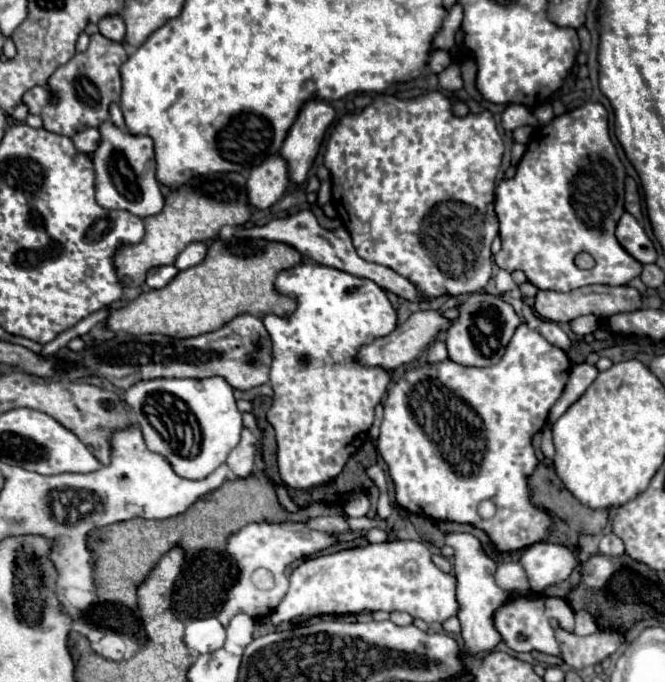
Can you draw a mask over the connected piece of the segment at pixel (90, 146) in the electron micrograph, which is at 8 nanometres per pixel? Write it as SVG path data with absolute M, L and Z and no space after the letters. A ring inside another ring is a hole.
M89 128L89 130L83 130L81 134L75 134L73 142L75 142L75 146L77 146L79 152L93 154L97 150L99 142L101 142L101 134L99 134L97 128Z

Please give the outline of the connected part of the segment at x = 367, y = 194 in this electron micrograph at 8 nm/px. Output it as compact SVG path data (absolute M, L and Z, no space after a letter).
M429 92L415 100L399 100L395 96L377 96L371 106L363 108L357 114L345 114L335 130L329 136L327 152L325 152L325 166L331 170L333 178L333 206L337 208L337 214L343 222L343 226L349 230L353 238L353 246L357 254L375 264L383 264L405 276L409 282L417 286L417 290L425 296L443 296L443 294L469 294L483 290L491 278L491 242L499 232L497 216L493 212L495 202L495 178L501 166L503 158L503 140L497 132L497 122L489 110L483 110L479 114L469 112L467 116L455 116L453 104L443 92Z

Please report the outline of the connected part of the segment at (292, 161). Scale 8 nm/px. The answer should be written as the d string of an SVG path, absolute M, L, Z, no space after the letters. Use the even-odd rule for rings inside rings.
M311 98L301 106L281 148L281 154L285 154L289 166L293 166L293 184L305 180L333 118L335 110L325 100Z

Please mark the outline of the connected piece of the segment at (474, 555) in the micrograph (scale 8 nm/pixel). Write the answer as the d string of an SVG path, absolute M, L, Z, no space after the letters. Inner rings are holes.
M447 534L445 542L455 548L455 578L457 578L457 604L459 612L457 618L461 622L461 634L465 640L465 652L467 654L477 654L477 652L491 652L497 642L501 640L499 632L493 626L493 612L497 606L501 606L507 598L509 592L501 590L495 580L495 568L497 564L481 550L481 542L471 536L471 534Z

